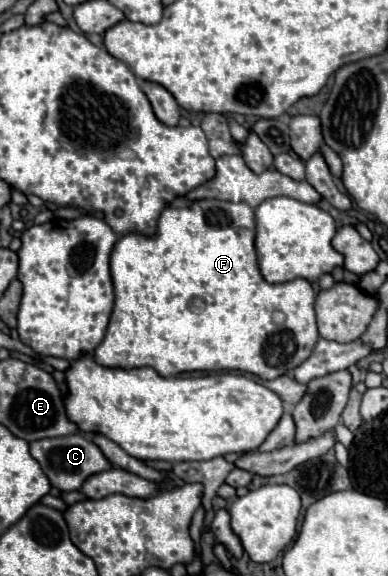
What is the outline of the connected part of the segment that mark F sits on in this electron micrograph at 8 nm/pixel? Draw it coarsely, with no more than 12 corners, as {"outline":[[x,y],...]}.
{"outline":[[195,200],[111,254],[101,366],[293,372],[311,284],[255,210]]}

